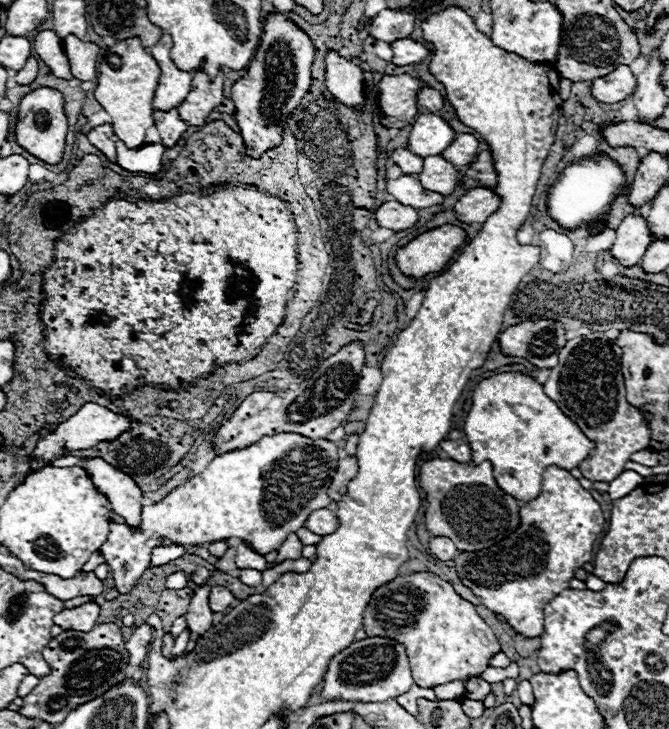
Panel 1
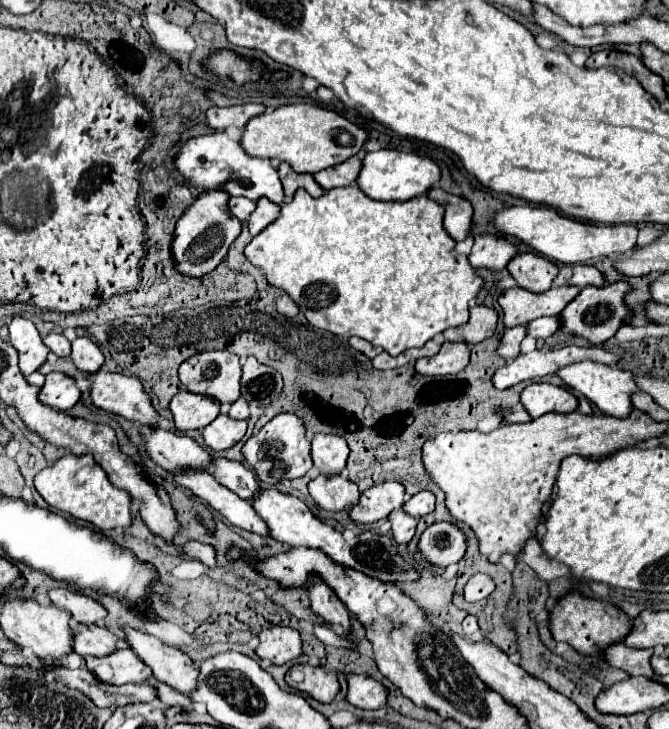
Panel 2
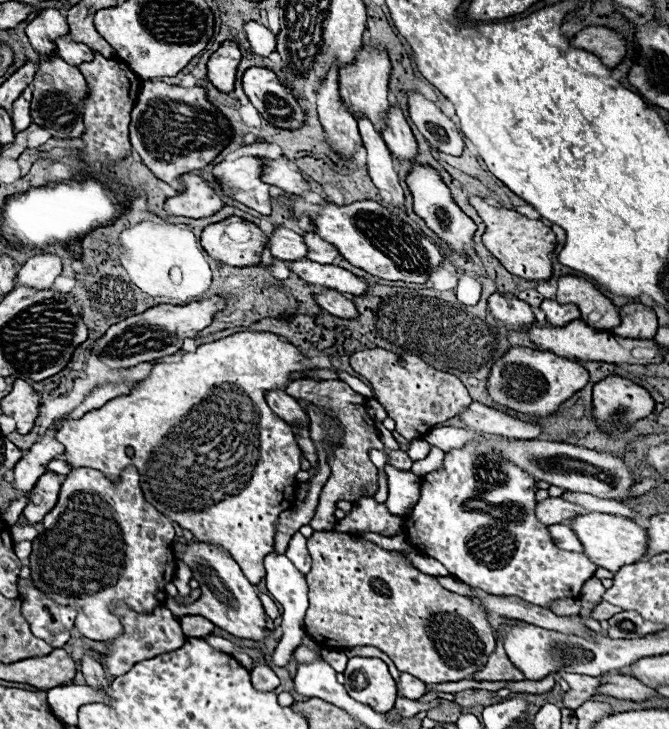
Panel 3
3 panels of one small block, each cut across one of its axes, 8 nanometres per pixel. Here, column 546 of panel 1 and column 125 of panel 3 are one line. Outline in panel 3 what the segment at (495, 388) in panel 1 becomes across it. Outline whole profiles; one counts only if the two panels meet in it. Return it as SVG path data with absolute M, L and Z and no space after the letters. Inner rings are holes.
M238 332L226 338L220 338L216 342L208 342L198 346L196 352L186 352L178 362L162 362L156 364L150 372L150 376L146 380L142 380L128 396L120 396L116 400L110 400L110 404L104 404L100 410L88 412L78 420L64 420L62 426L56 430L56 440L62 442L66 446L66 460L76 468L86 466L86 468L96 468L102 474L106 474L110 480L118 480L120 472L126 466L134 466L140 472L140 488L146 496L146 500L150 504L154 504L154 508L158 508L162 514L166 514L170 520L178 522L182 528L190 530L200 542L210 542L216 546L222 546L224 550L230 552L230 556L238 562L238 566L242 568L244 576L256 586L260 584L260 580L264 578L264 558L268 554L276 554L274 552L274 524L280 516L280 512L292 508L292 504L296 502L296 474L300 472L300 448L294 442L292 434L280 434L280 418L268 408L264 394L268 390L284 390L290 382L294 382L292 374L304 374L306 370L318 370L316 366L304 364L306 356L292 346L290 342L282 340L280 336L272 334L272 332Z

